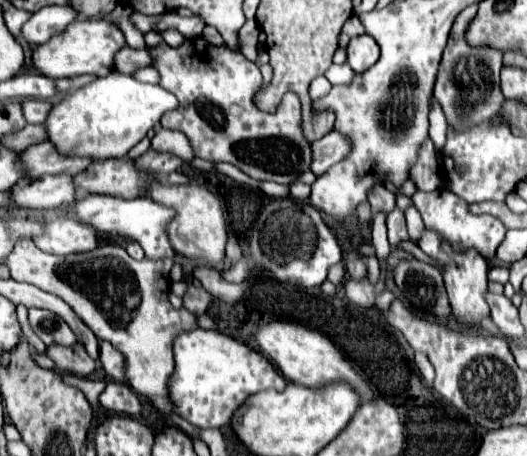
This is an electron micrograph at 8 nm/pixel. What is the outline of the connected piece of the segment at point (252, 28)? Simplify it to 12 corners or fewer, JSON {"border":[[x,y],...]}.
{"border":[[256,19],[247,20],[238,32],[240,50],[257,46],[261,28]]}

